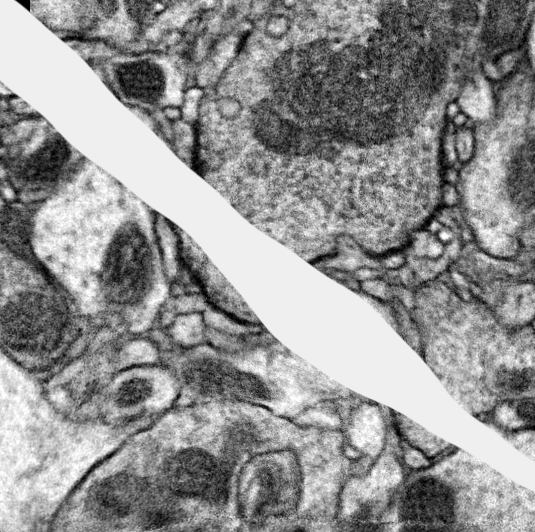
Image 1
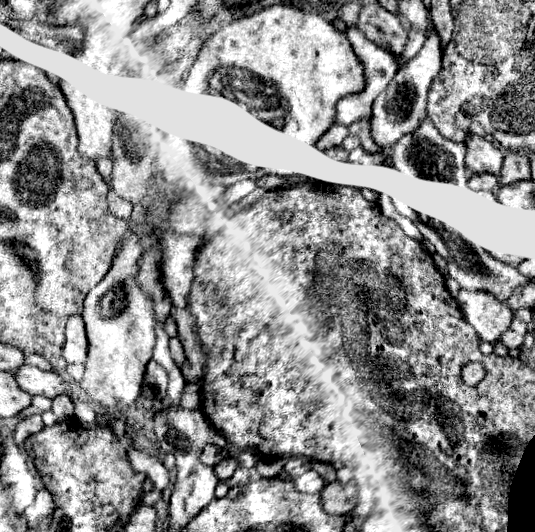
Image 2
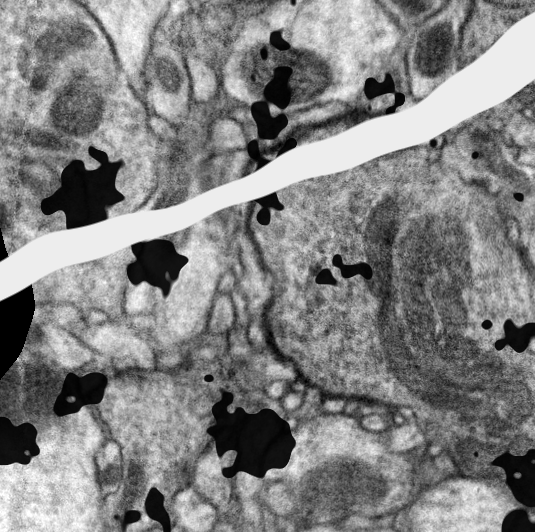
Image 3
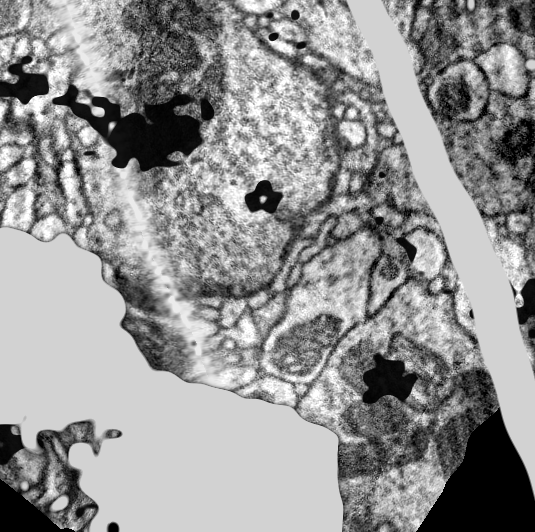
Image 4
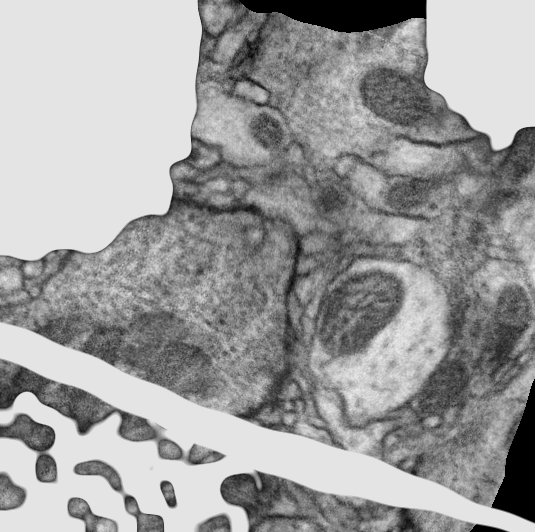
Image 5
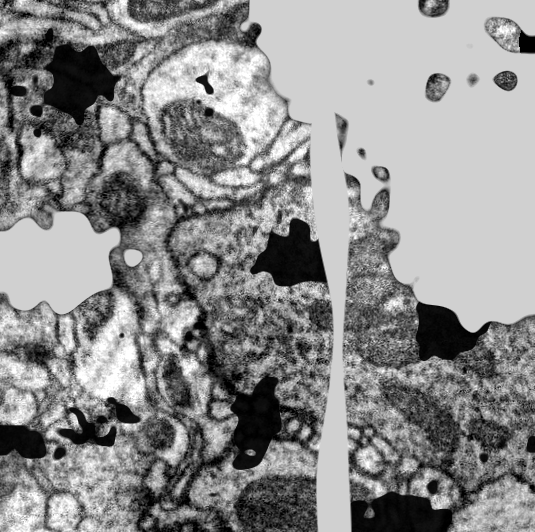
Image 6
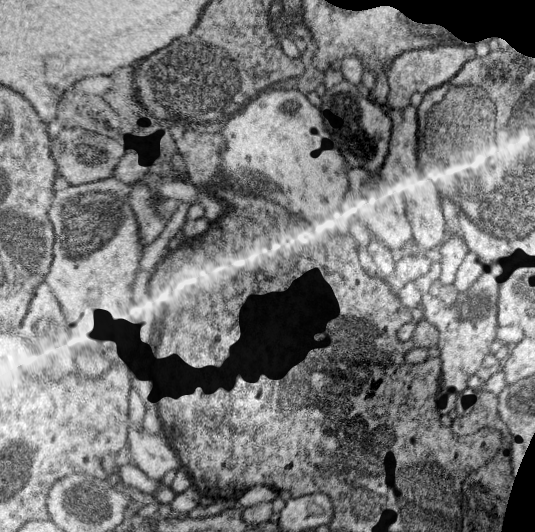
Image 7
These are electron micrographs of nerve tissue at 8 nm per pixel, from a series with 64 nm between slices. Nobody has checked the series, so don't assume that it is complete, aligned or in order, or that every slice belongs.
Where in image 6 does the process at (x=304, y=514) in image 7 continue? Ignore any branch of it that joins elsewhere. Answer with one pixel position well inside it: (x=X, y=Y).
(x=367, y=459)

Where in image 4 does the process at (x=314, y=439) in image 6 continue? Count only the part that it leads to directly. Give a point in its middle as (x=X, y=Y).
(x=289, y=29)

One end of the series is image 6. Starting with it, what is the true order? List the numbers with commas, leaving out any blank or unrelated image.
6, 5, 2, 3, 1, 4, 7

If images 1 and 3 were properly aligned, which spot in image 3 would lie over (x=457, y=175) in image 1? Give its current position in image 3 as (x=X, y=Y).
(x=350, y=415)

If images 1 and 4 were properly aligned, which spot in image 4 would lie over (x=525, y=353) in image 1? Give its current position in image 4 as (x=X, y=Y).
(x=509, y=111)

